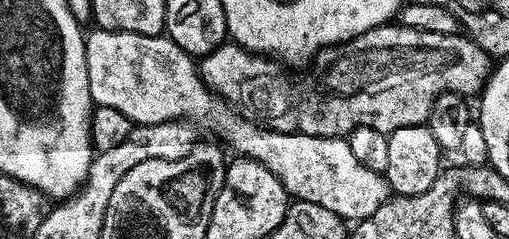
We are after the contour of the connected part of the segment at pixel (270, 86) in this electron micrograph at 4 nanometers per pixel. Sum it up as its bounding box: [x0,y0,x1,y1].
[199,22,491,138]

